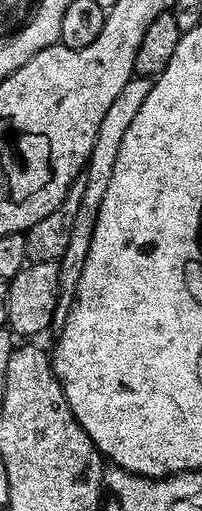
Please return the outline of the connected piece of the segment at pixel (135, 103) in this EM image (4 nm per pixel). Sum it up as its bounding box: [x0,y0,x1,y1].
[52,77,153,329]

